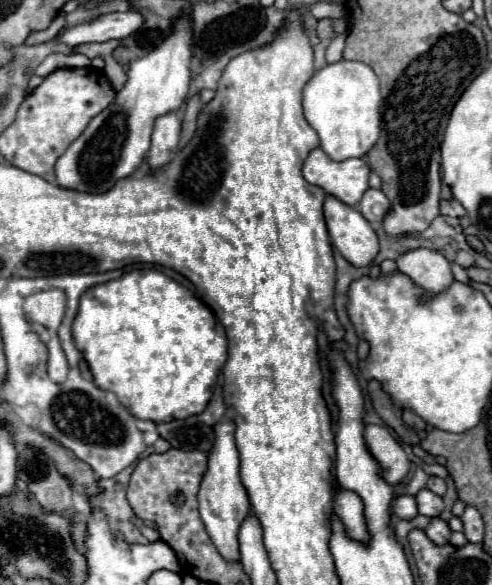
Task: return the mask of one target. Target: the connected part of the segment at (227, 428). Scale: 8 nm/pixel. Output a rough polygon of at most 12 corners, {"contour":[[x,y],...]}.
{"contour":[[233,421],[217,439],[199,513],[219,555],[239,561],[237,533],[251,513],[239,479]]}

